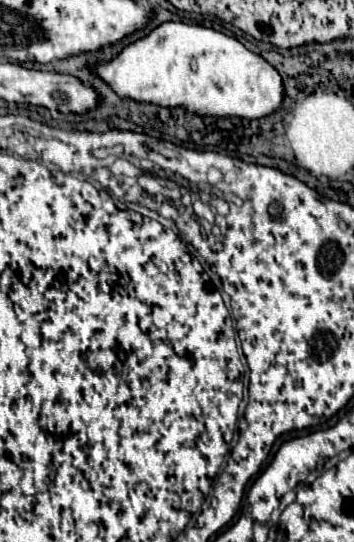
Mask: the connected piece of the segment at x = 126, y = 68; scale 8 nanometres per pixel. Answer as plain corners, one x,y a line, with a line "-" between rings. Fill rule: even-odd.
164,22
156,26
144,38
124,46
116,58
96,64
94,74
102,78
118,96
158,106
182,106
184,110
200,116
240,116
254,120
276,112
284,98
280,74
262,56
250,52
234,36
184,22

